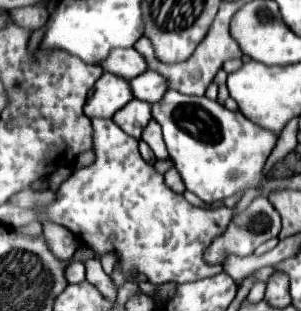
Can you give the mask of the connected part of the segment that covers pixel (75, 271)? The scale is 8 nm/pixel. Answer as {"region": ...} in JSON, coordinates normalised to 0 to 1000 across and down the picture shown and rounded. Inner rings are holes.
{"region":[[[239,842],[239,849],[226,855],[226,881],[233,881],[226,907],[233,907],[233,913],[272,907],[272,900],[286,894],[286,875],[279,875],[279,868],[286,868],[286,862],[279,862],[279,849],[272,842]]]}

